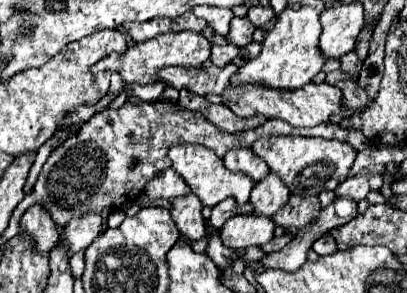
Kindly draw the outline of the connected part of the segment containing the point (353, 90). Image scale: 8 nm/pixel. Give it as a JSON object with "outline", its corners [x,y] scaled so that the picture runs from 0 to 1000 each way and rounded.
{"outline":[[[845,273],[826,287],[830,300],[840,307],[845,334],[840,334],[840,355],[860,375],[875,375],[875,382],[889,382],[904,355],[904,328],[899,314],[870,280],[870,273]]]}

